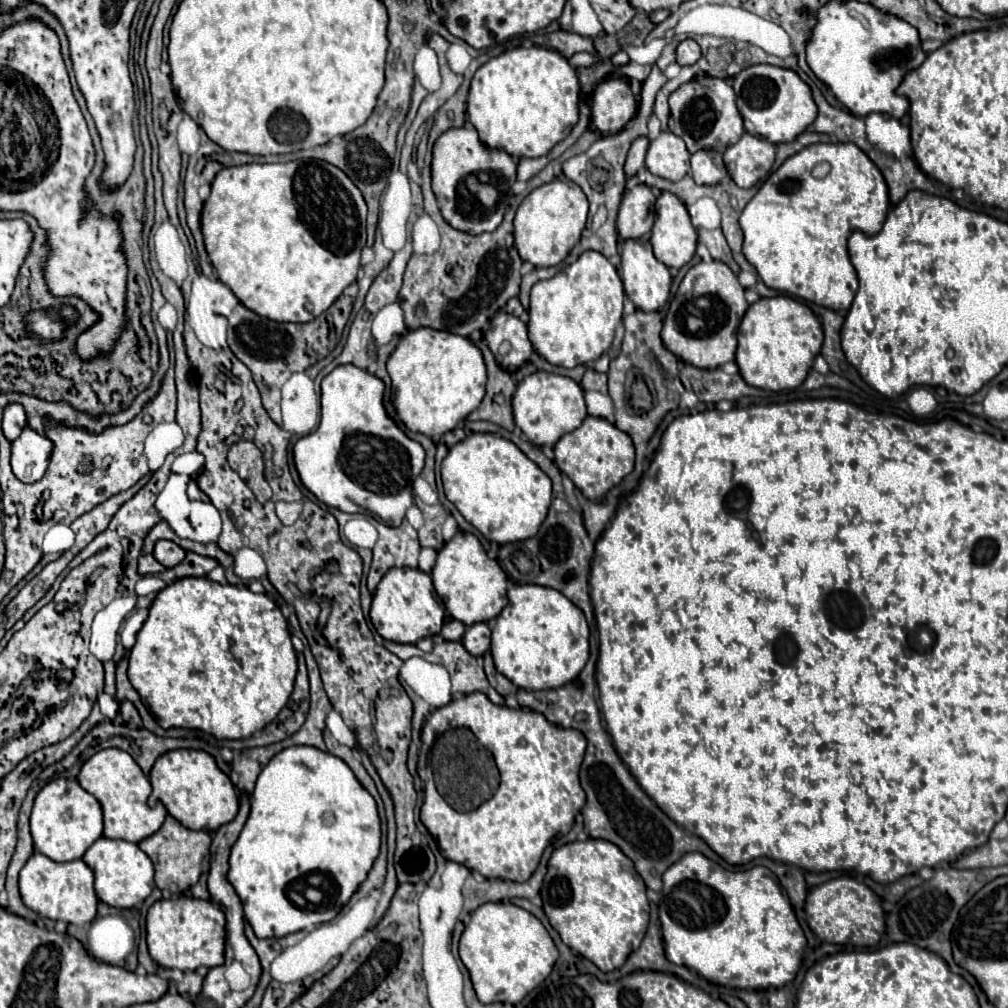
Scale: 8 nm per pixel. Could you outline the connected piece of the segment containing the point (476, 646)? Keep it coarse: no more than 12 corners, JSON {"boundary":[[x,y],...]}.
{"boundary":[[486,622],[466,628],[464,648],[480,656],[490,648]]}

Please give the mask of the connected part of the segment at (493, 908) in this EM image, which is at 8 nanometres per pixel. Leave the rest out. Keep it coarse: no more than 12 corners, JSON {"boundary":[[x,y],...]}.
{"boundary":[[514,904],[472,912],[460,960],[482,1004],[518,1004],[558,950]]}

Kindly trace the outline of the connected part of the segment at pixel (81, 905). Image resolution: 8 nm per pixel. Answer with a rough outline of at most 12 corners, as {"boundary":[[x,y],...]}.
{"boundary":[[34,852],[20,870],[28,908],[80,926],[96,916],[84,860]]}

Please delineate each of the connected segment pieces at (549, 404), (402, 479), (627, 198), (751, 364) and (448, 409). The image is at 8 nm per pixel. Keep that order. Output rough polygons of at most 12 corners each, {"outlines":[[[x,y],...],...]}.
{"outlines":[[[534,372],[518,384],[516,426],[554,446],[588,416],[568,376]],[[352,364],[322,380],[316,432],[294,444],[326,506],[396,526],[424,448]],[[636,184],[622,196],[616,228],[622,238],[648,236],[654,194]],[[792,296],[760,298],[736,364],[756,388],[804,382],[824,334]],[[434,328],[388,358],[400,420],[438,442],[484,398],[478,346]]]}

